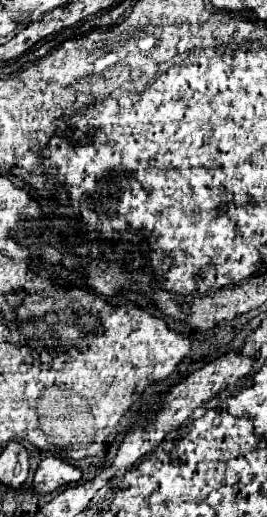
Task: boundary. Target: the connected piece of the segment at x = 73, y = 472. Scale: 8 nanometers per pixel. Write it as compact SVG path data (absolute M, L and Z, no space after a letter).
M45 458L33 478L33 490L35 494L51 494L53 490L57 490L59 486L65 484L75 484L81 478L81 470L67 464L65 460L59 458Z

